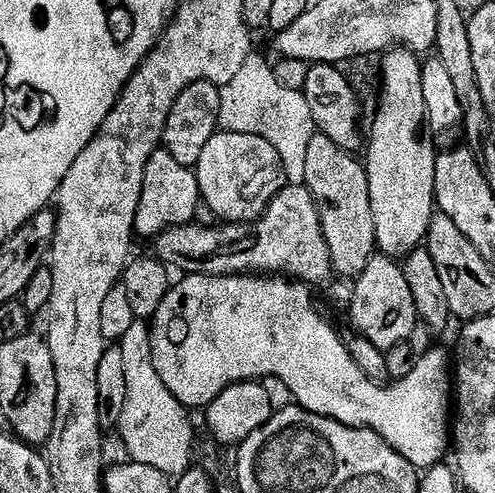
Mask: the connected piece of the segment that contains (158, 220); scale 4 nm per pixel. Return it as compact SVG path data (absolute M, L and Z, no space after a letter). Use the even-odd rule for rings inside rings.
M154 151L149 157L149 165L145 165L141 201L137 205L135 218L135 235L144 235L147 241L151 241L170 227L188 226L194 220L191 218L198 213L199 207L201 211L198 174L192 168L180 165L174 157L169 157L167 151Z

